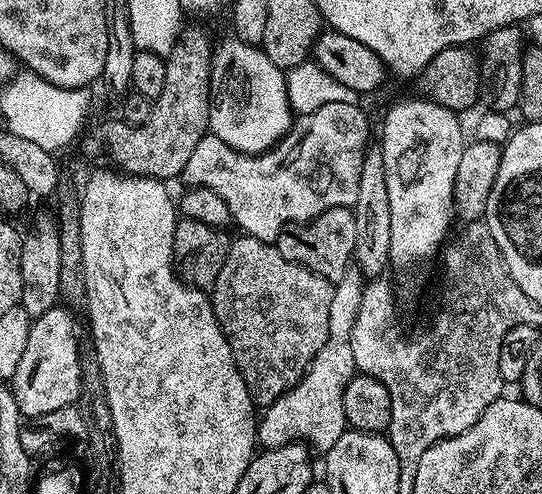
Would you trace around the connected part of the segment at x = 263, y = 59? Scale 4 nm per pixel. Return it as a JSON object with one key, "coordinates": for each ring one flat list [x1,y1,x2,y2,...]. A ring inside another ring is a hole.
{"coordinates":[[229,34,226,40,217,40,211,58,209,132,227,142,227,146,236,152,256,154,278,144,295,119,295,113,289,107,285,77,286,73,277,68,260,47,245,44,233,34]]}

